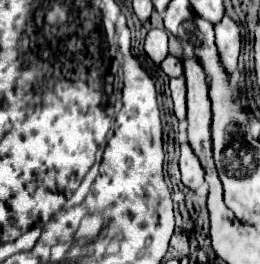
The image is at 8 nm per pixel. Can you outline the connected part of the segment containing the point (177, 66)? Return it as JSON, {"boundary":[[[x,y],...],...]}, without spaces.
{"boundary":[[[166,56],[166,58],[162,60],[160,68],[164,70],[164,74],[166,74],[168,78],[178,78],[178,76],[182,76],[182,72],[184,72],[182,60],[180,60],[180,58],[174,58],[174,56]]]}

